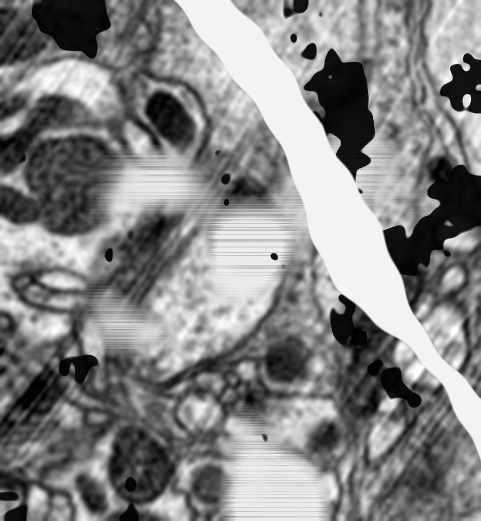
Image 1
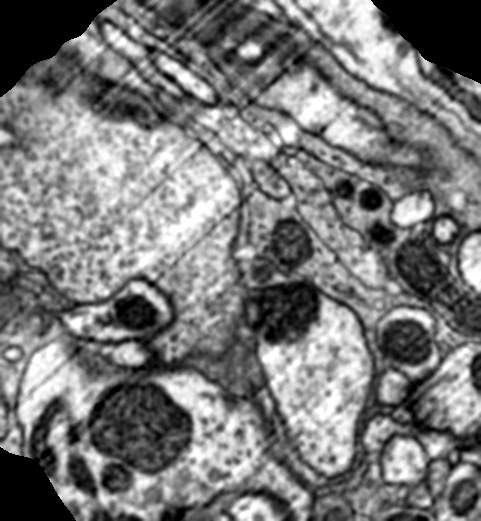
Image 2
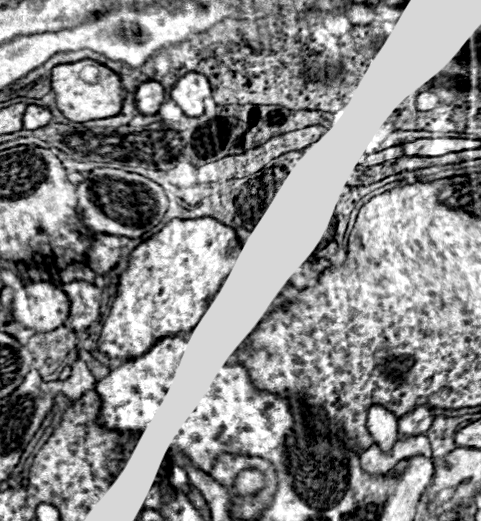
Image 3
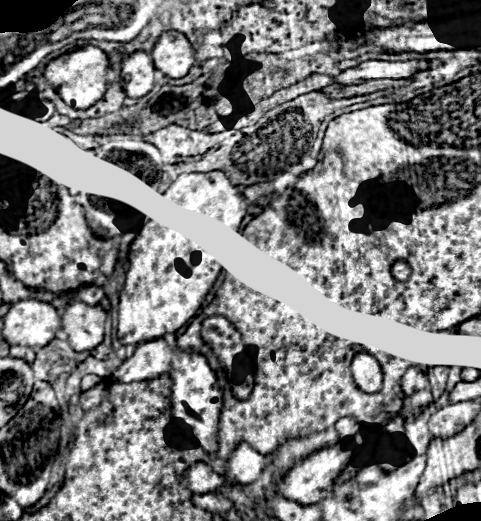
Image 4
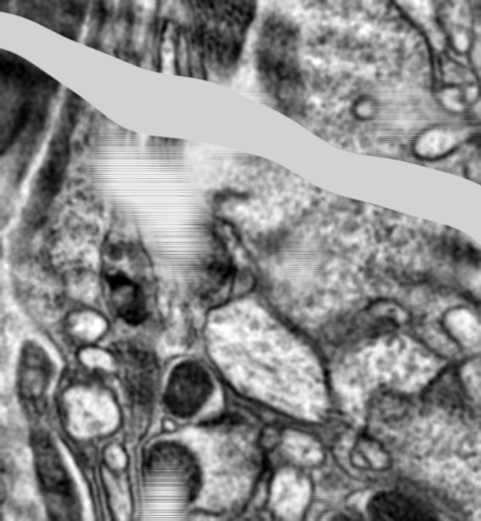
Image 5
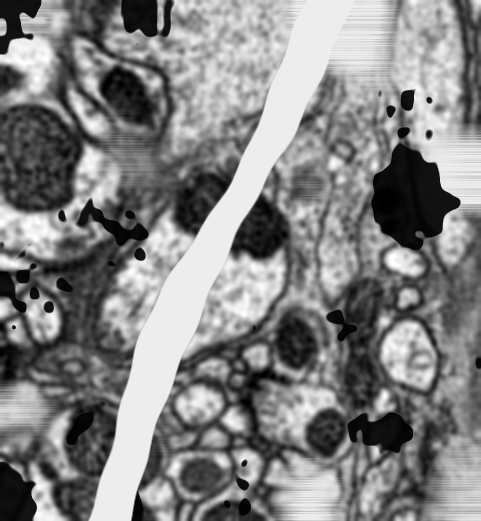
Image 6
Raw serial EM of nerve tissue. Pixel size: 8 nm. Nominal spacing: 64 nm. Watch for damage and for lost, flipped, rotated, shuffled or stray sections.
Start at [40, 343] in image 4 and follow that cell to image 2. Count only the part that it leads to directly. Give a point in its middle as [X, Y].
[406, 461]

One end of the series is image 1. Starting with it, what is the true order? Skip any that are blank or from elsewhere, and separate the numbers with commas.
1, 6, 2, 3, 5, 4

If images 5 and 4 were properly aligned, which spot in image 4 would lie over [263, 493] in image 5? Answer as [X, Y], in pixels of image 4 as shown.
[30, 297]

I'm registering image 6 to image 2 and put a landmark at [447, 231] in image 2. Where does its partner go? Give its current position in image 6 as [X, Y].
[406, 304]

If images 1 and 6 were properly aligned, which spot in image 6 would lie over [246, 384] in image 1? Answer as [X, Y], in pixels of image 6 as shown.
[255, 369]

